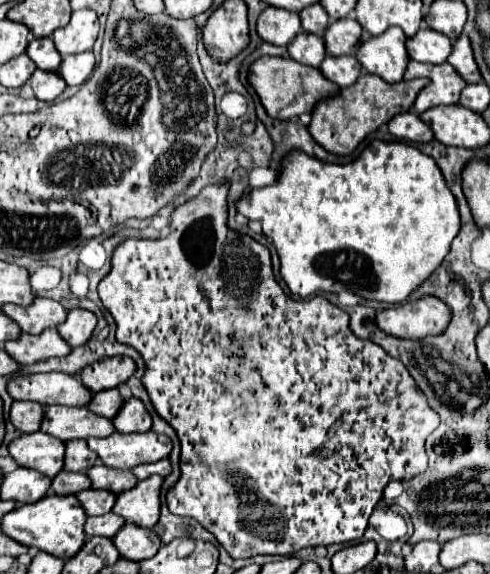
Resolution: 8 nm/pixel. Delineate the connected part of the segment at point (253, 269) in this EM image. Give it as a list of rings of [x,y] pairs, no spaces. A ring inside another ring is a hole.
[[[224,184],[224,186],[206,186],[206,188],[200,192],[198,198],[194,198],[194,200],[190,200],[190,202],[186,202],[184,206],[180,206],[180,208],[174,210],[174,214],[172,214],[172,224],[170,224],[170,236],[168,236],[168,238],[160,238],[160,240],[136,240],[136,238],[128,238],[124,244],[120,244],[120,246],[116,248],[116,252],[114,252],[114,256],[112,256],[112,270],[110,270],[110,274],[108,274],[108,276],[100,282],[100,286],[98,286],[102,304],[106,306],[106,310],[108,310],[108,312],[114,316],[114,320],[116,320],[116,326],[118,326],[116,338],[118,338],[118,342],[136,348],[136,350],[142,354],[142,358],[146,360],[146,374],[142,376],[142,384],[146,386],[148,396],[150,396],[150,400],[152,400],[156,412],[178,432],[178,438],[180,438],[180,444],[182,444],[182,456],[180,456],[182,476],[180,476],[178,484],[168,492],[168,498],[166,498],[168,508],[170,508],[172,514],[196,518],[208,532],[212,532],[212,534],[216,536],[216,540],[224,546],[224,550],[226,550],[232,558],[252,558],[252,556],[258,556],[258,554],[292,556],[292,554],[296,554],[298,550],[308,548],[308,546],[314,548],[314,546],[344,544],[344,542],[358,540],[358,538],[362,538],[362,534],[364,534],[364,530],[366,530],[366,526],[368,526],[368,518],[370,518],[372,510],[376,508],[376,504],[380,502],[384,486],[388,484],[388,482],[374,482],[374,478],[378,478],[378,474],[390,474],[390,480],[408,480],[408,478],[414,478],[416,474],[424,472],[426,466],[428,466],[428,456],[426,456],[426,450],[424,450],[424,442],[426,442],[428,434],[430,434],[432,430],[436,430],[436,426],[440,424],[440,418],[438,418],[438,414],[428,406],[426,396],[424,396],[422,390],[416,386],[414,378],[408,374],[406,366],[402,366],[400,360],[388,356],[378,344],[374,344],[374,342],[370,342],[370,340],[360,340],[360,338],[354,336],[354,332],[348,328],[348,314],[346,314],[344,310],[336,308],[334,304],[330,304],[324,296],[312,296],[312,298],[308,298],[308,300],[298,300],[298,302],[296,302],[296,300],[288,298],[288,296],[282,292],[282,288],[280,288],[278,282],[274,280],[274,274],[272,274],[272,268],[270,268],[270,258],[268,258],[268,262],[260,262],[260,260],[258,260],[258,254],[256,254],[258,250],[250,250],[250,238],[240,238],[236,232],[232,232],[232,230],[226,226],[226,196],[228,196],[228,186],[226,186],[226,184]],[[338,420],[342,420],[342,426],[340,426],[340,428],[336,430],[336,434],[330,438],[330,446],[326,446],[328,430],[330,430],[330,426],[334,426],[334,422],[338,422]],[[320,444],[324,444],[324,460],[322,460],[320,456],[314,456],[314,454],[312,454],[316,448],[320,448]],[[298,448],[306,448],[306,460],[304,460],[304,462],[302,462],[302,456],[300,456],[300,462],[298,462]],[[366,482],[374,482],[374,486],[370,486],[370,490],[366,490],[366,494],[354,494],[354,498],[346,498],[346,494],[338,494],[338,490],[358,490],[358,486],[366,486]]]

